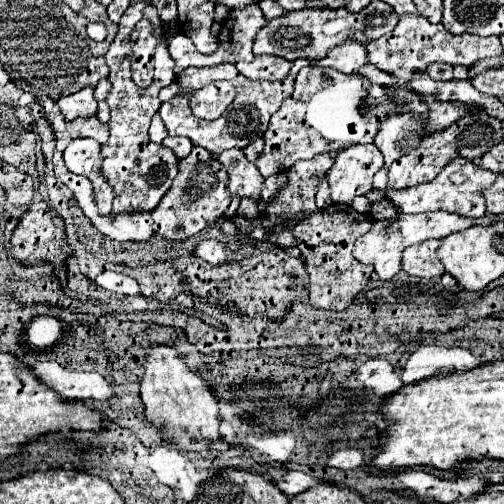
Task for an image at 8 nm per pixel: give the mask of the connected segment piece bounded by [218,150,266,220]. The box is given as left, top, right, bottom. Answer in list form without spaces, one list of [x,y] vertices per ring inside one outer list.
[[[226,150],[218,156],[218,162],[222,162],[222,166],[228,172],[228,190],[232,192],[232,196],[256,198],[260,206],[260,216],[264,220],[266,216],[264,216],[262,198],[260,198],[264,178],[258,172],[258,168],[246,160],[242,150]]]

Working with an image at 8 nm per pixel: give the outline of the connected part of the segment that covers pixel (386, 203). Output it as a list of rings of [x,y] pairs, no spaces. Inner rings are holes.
[[[382,200],[382,204],[374,204],[370,210],[372,220],[388,220],[388,218],[394,218],[396,214],[398,214],[398,208],[394,208],[390,200]]]

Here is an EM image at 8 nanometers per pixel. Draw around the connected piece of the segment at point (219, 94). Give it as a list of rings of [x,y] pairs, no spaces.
[[[214,82],[206,88],[194,92],[192,96],[192,110],[194,116],[204,120],[218,118],[228,106],[230,100],[234,100],[234,86],[226,82]]]

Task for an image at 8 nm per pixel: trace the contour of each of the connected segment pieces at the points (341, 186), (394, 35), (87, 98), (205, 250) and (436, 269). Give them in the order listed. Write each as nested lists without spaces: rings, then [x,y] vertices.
[[[356,144],[338,152],[332,168],[326,172],[326,180],[330,186],[330,198],[336,204],[352,204],[356,196],[372,190],[372,178],[382,168],[382,154],[374,144]]]
[[[402,14],[398,26],[390,34],[372,40],[366,48],[368,48],[368,62],[384,72],[394,74],[400,84],[408,84],[412,72],[426,70],[426,66],[432,62],[472,66],[478,60],[496,58],[502,54],[502,44],[498,36],[488,36],[488,38],[474,36],[474,34],[456,36],[446,32],[442,24],[432,24],[424,16],[412,16],[412,14]]]
[[[86,86],[70,96],[60,98],[58,102],[60,112],[64,114],[64,120],[74,120],[78,116],[96,116],[96,98],[94,98],[94,88]]]
[[[202,240],[198,246],[196,246],[196,256],[200,256],[202,260],[206,260],[208,264],[212,266],[220,266],[226,262],[226,244],[220,242],[220,240]]]
[[[426,240],[422,244],[410,246],[404,250],[402,256],[402,270],[412,276],[420,278],[436,278],[444,274],[444,266],[436,256],[436,248],[440,246],[438,240]]]

